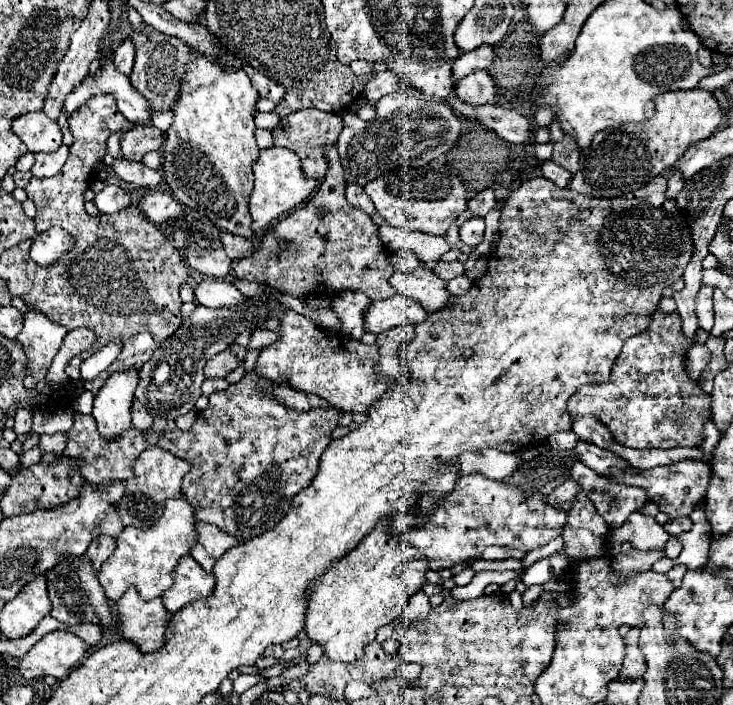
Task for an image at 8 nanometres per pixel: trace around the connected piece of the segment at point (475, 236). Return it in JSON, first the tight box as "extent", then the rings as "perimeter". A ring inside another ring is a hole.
{"extent":[460,217,484,247],"perimeter":[[[470,217],[460,225],[460,239],[470,245],[476,247],[484,237],[484,217]]]}

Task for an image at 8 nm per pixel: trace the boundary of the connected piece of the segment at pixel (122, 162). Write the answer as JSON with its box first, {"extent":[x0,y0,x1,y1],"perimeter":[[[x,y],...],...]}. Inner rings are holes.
{"extent":[112,159,162,189],"perimeter":[[[114,159],[112,171],[118,175],[118,179],[128,181],[138,187],[144,187],[144,189],[154,189],[162,181],[160,171],[150,169],[140,161],[136,163],[136,161],[126,161],[126,159]]]}

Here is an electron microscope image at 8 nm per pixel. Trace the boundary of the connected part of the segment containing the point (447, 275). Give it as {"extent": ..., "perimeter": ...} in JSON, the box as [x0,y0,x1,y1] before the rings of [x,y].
{"extent":[434,261,464,281],"perimeter":[[[454,261],[454,263],[438,263],[434,267],[434,273],[438,277],[442,277],[444,281],[450,281],[450,279],[454,279],[458,275],[464,275],[464,265],[460,261]]]}

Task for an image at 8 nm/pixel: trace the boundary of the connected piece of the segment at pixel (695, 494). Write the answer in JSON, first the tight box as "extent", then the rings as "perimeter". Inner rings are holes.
{"extent":[610,459,712,517],"perimeter":[[[686,459],[686,461],[680,461],[680,463],[654,467],[654,469],[648,469],[648,471],[638,471],[638,469],[632,469],[628,473],[614,471],[610,477],[614,481],[626,483],[626,485],[644,487],[646,493],[648,493],[648,499],[654,501],[654,503],[660,503],[660,511],[668,513],[670,517],[688,517],[692,507],[704,499],[710,475],[712,475],[710,465],[706,465],[704,461],[698,461],[698,459]]]}

